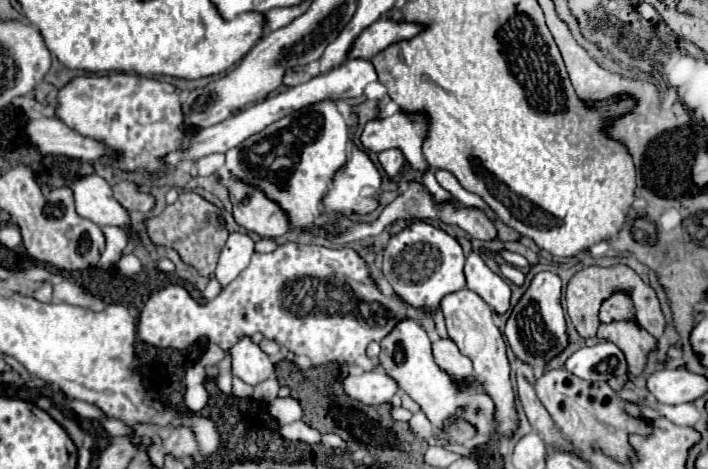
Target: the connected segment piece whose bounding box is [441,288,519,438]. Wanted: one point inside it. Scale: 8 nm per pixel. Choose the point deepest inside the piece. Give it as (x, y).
(469, 319)

